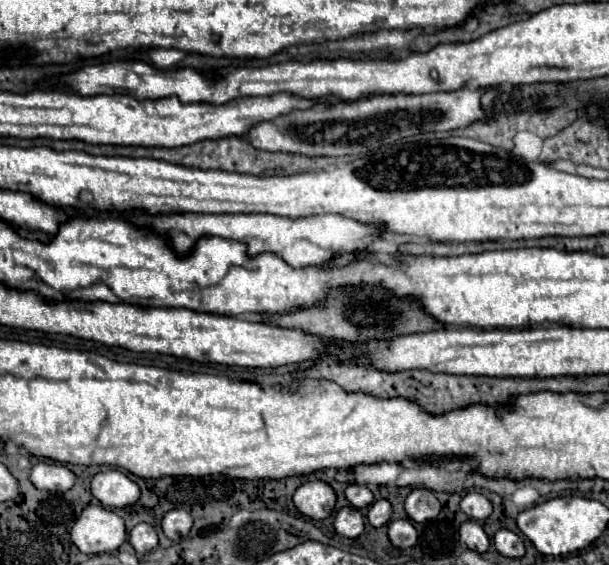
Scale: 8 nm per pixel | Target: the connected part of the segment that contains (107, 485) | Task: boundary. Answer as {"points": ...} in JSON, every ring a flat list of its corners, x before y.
{"points":[[107,470,95,474,91,480,91,492,101,504,111,508,131,506,141,496,141,488,121,470]]}

